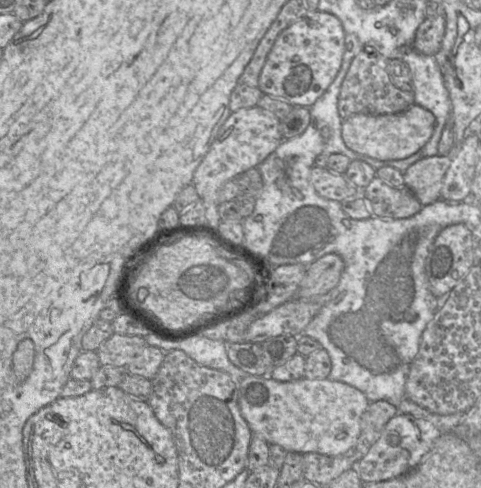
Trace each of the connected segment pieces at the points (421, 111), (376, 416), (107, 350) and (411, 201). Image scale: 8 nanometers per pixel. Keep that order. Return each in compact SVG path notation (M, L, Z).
M413 104L397 114L372 115L358 113L342 121L342 139L345 145L379 161L401 160L421 150L433 134L435 117L427 109Z
M386 400L370 402L361 416L360 435L350 454L361 460L379 439L386 424L398 413L398 409Z
M114 333L96 352L101 365L126 368L146 346L145 337Z
M375 176L361 191L372 216L409 218L418 213L422 204L406 187L393 187Z

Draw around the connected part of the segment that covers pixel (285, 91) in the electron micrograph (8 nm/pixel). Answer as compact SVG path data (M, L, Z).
M319 10L298 18L272 46L259 76L259 89L293 107L310 108L334 81L344 54L344 30L333 14Z

